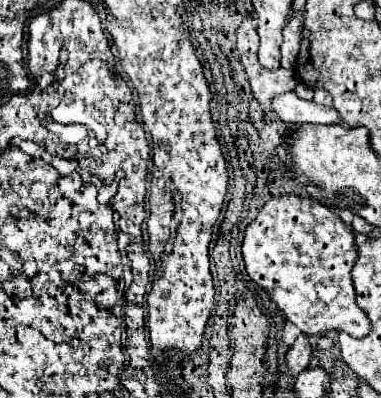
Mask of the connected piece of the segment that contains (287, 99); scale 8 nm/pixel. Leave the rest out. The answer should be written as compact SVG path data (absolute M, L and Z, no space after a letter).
M294 91L272 97L270 109L284 123L324 123L324 125L340 123L336 109L322 109L320 105L314 105L314 101L302 101Z

